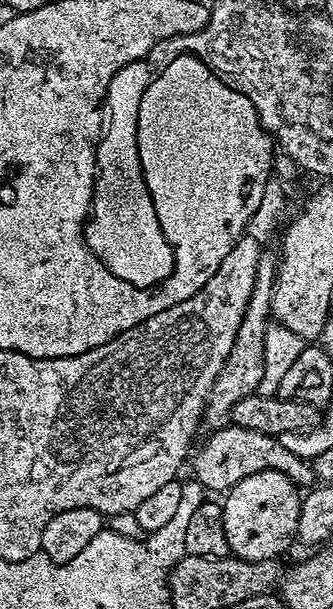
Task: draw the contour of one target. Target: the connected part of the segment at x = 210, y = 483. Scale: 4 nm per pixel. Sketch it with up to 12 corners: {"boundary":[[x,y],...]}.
{"boundary":[[217,429],[190,457],[205,490],[227,491],[267,469],[300,487],[314,478],[280,439]]}

